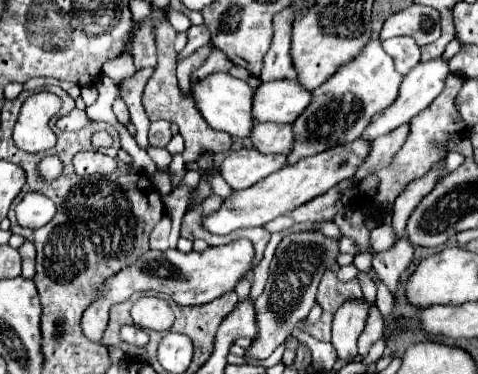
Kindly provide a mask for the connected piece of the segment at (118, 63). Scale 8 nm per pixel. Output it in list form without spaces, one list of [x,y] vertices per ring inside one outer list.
[[[124,51],[124,53],[120,53],[118,57],[106,61],[106,63],[102,65],[102,73],[106,73],[108,77],[112,77],[116,83],[120,83],[122,79],[134,75],[134,73],[136,73],[136,67],[134,67],[134,63],[132,63],[132,55]]]

